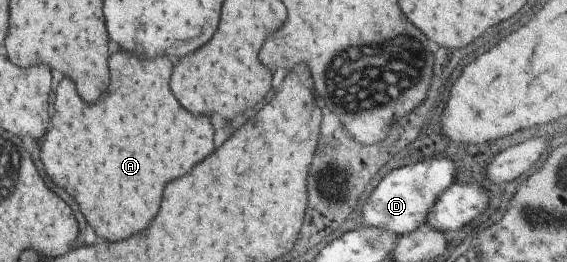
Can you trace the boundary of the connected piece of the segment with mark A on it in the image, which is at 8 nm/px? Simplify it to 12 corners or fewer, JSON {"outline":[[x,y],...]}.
{"outline":[[167,57],[109,61],[93,105],[59,83],[41,161],[95,233],[149,227],[213,153]]}

